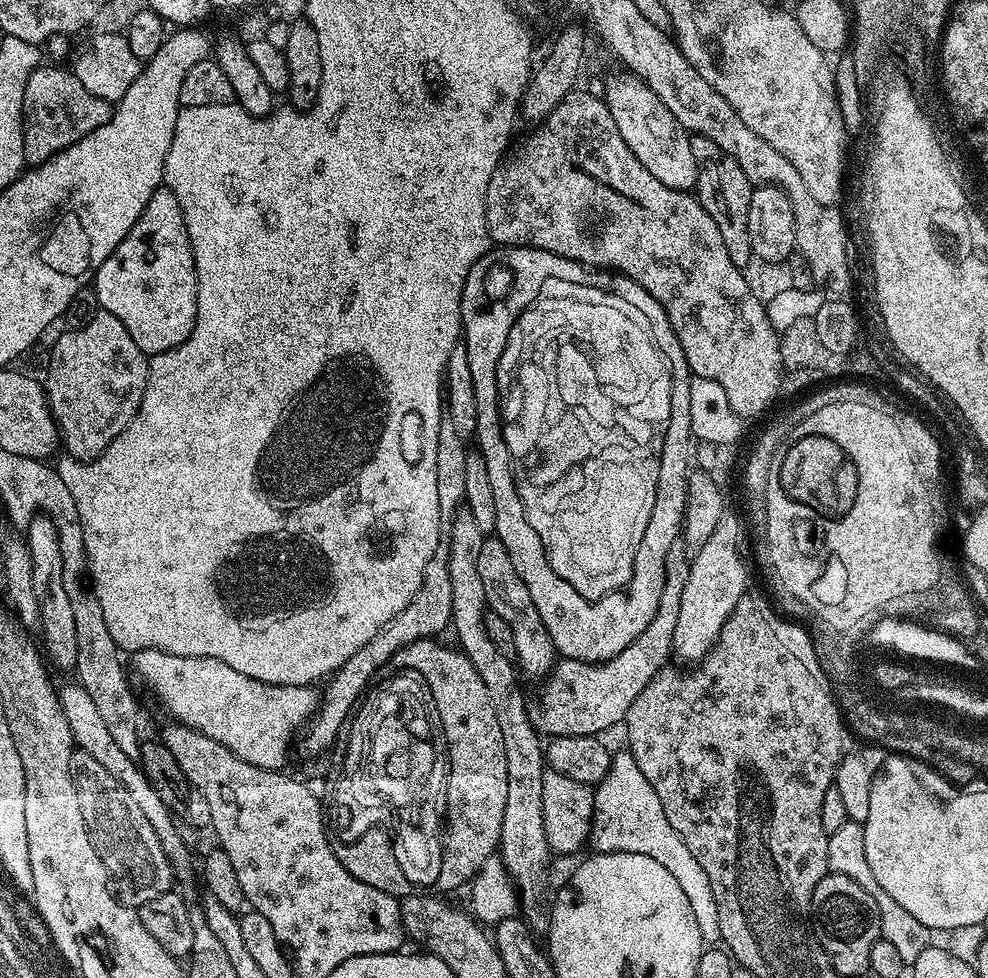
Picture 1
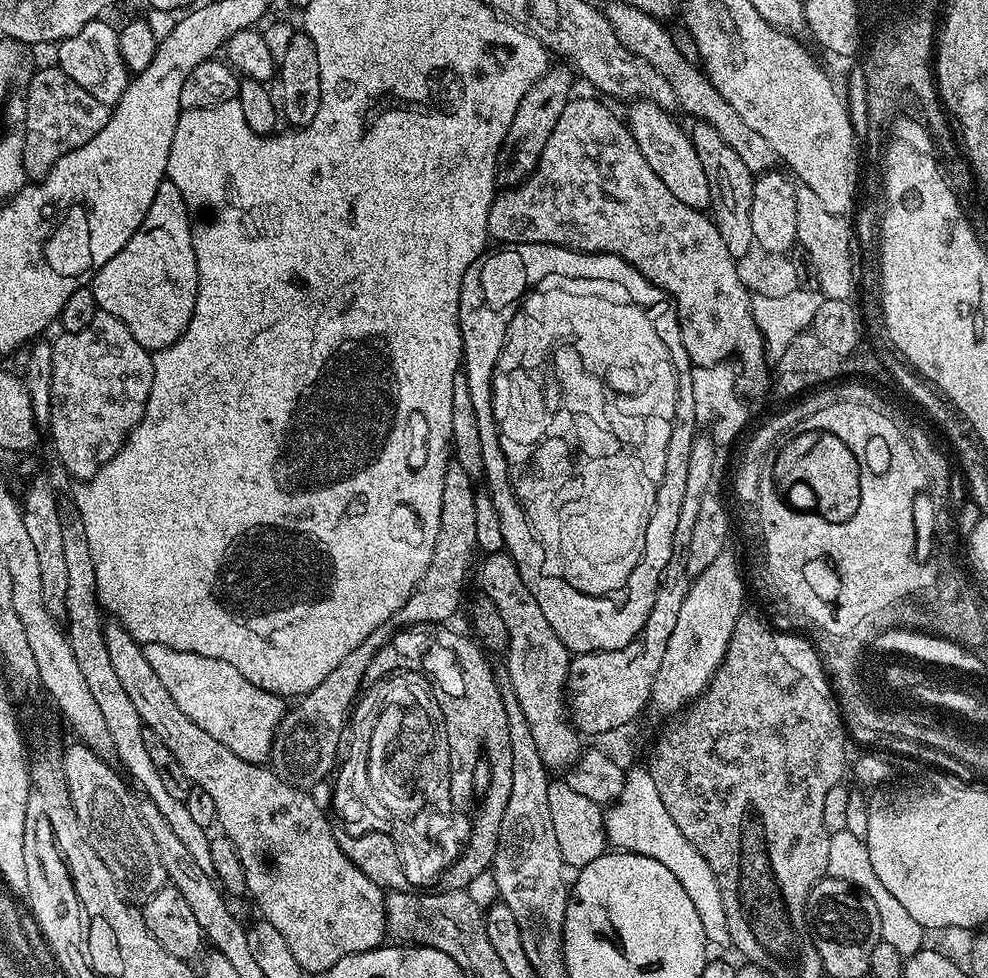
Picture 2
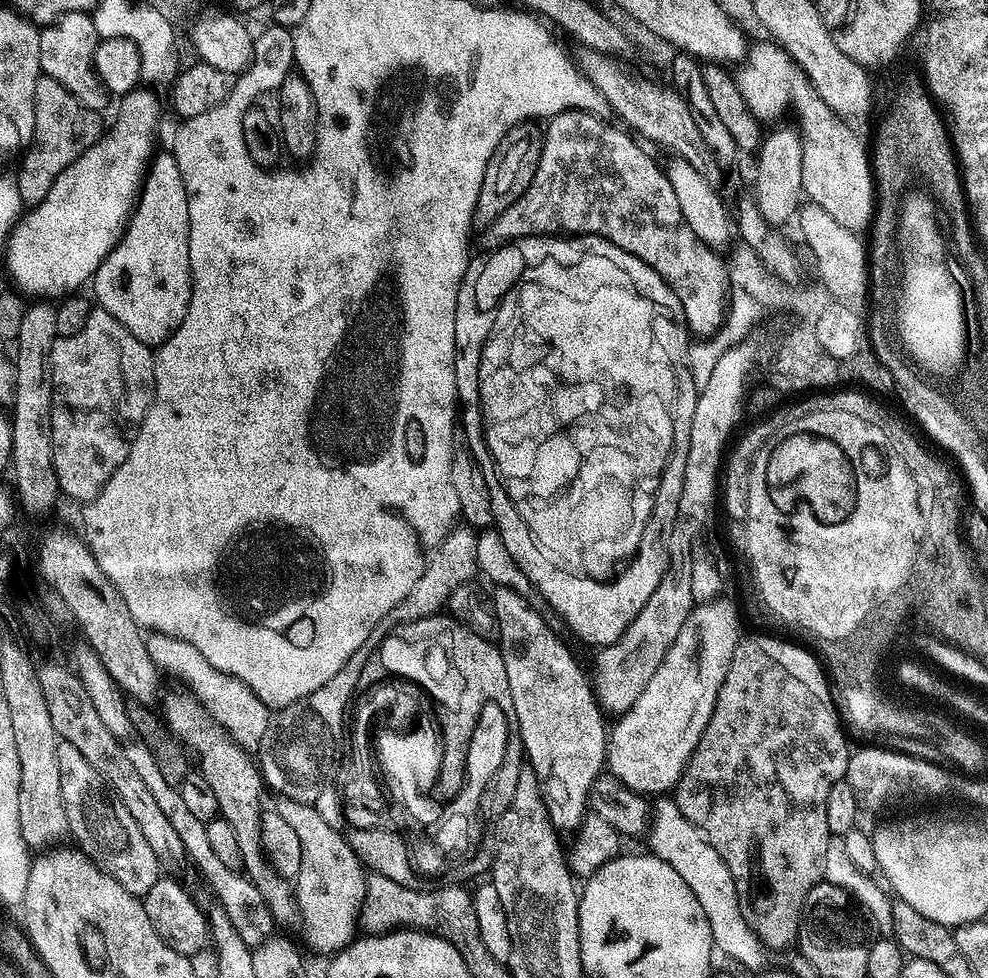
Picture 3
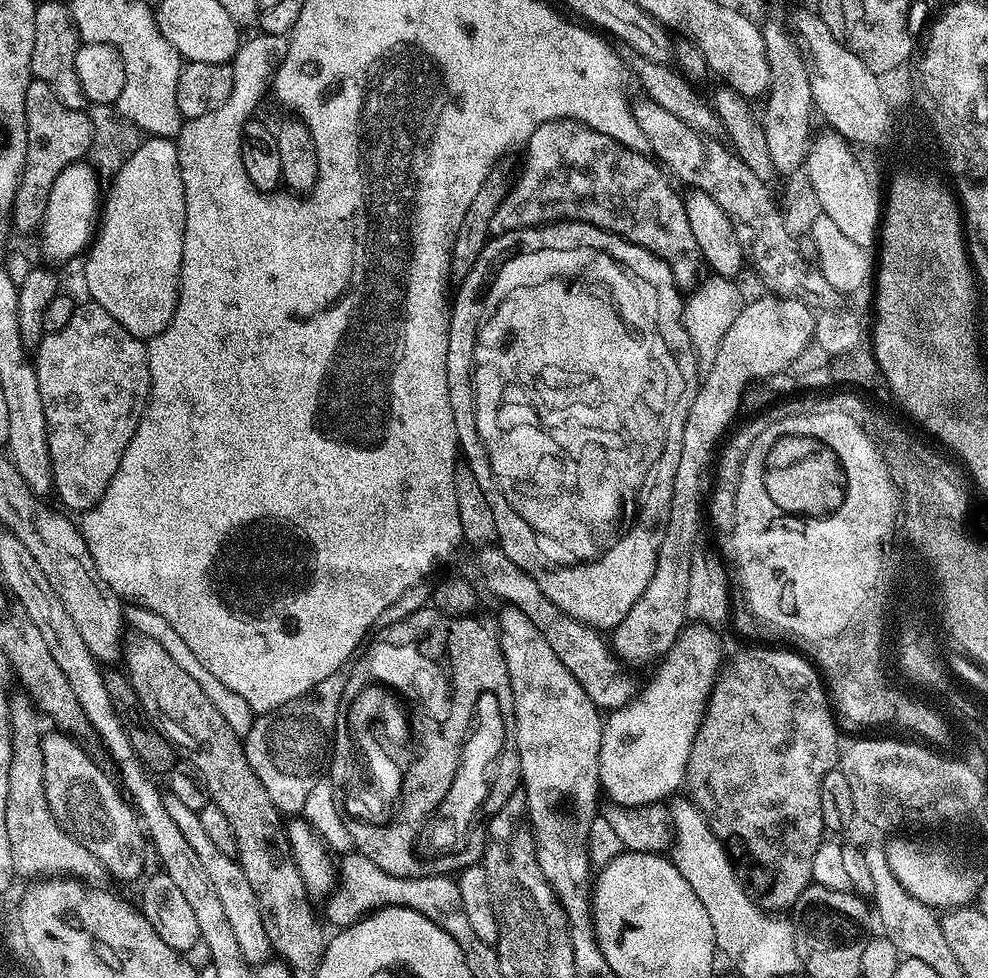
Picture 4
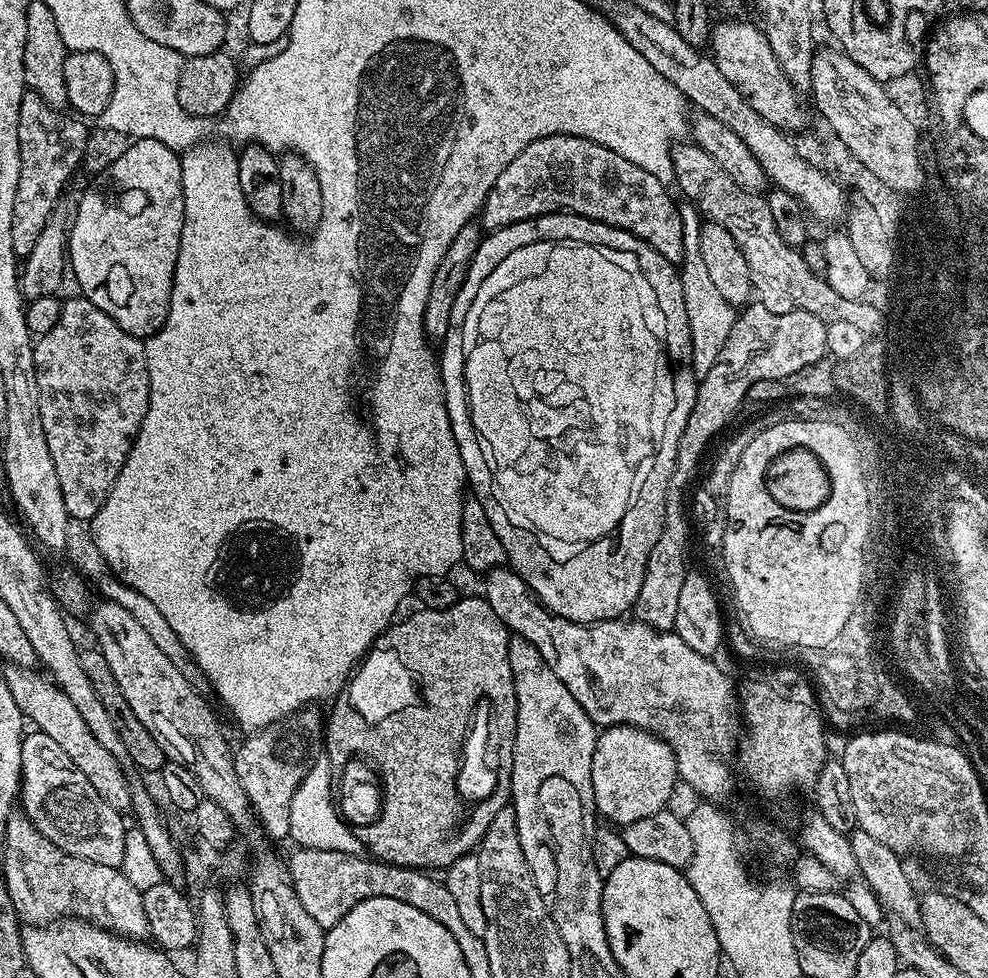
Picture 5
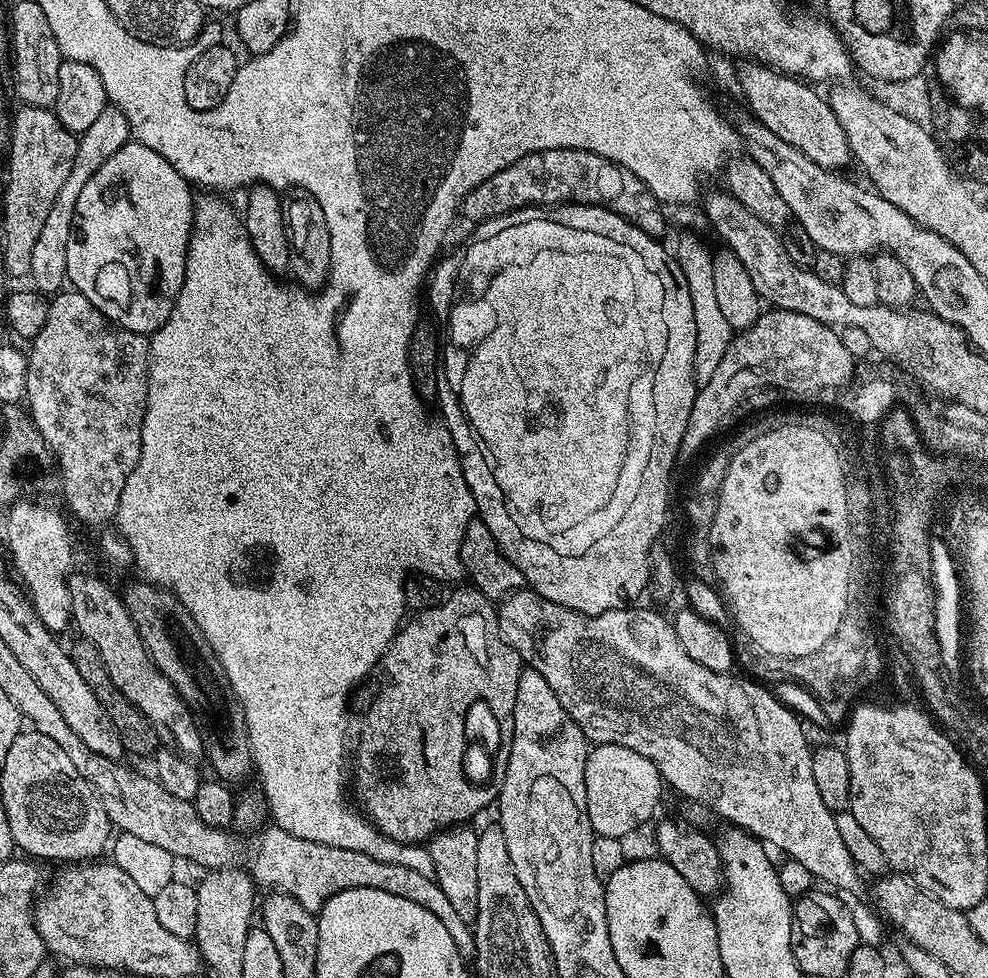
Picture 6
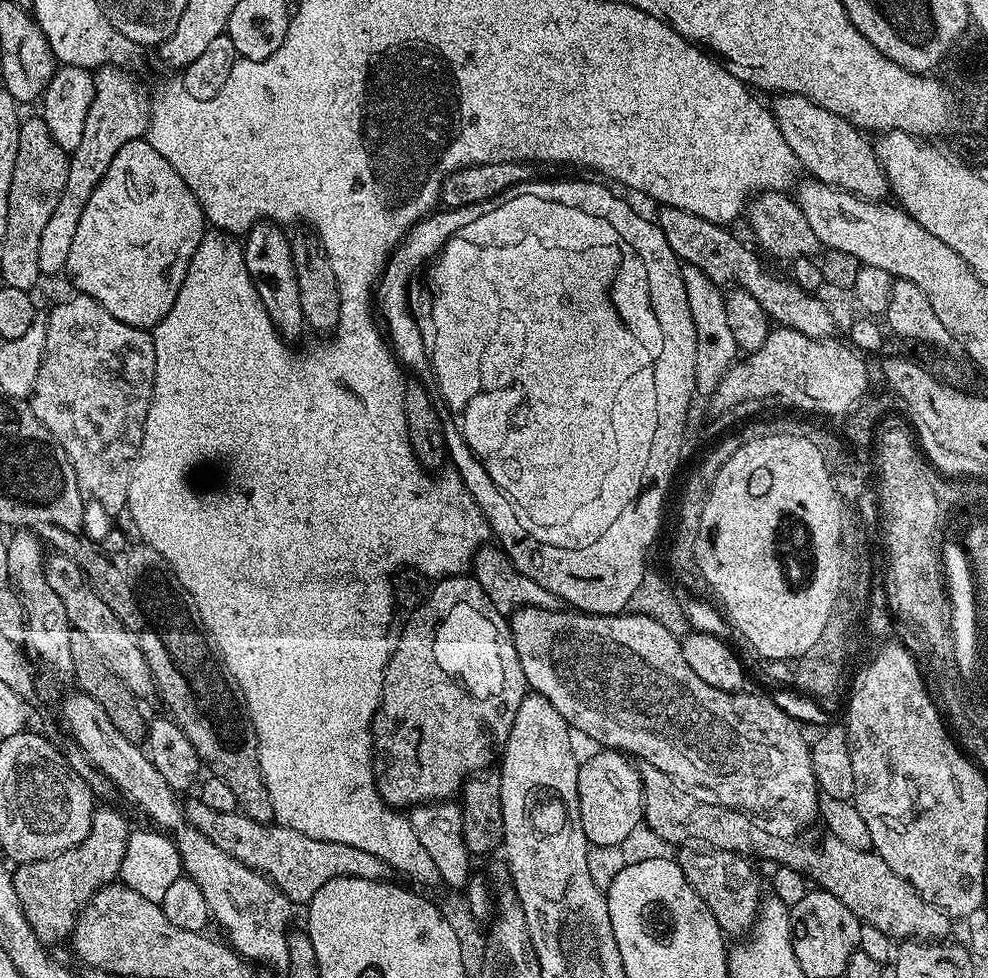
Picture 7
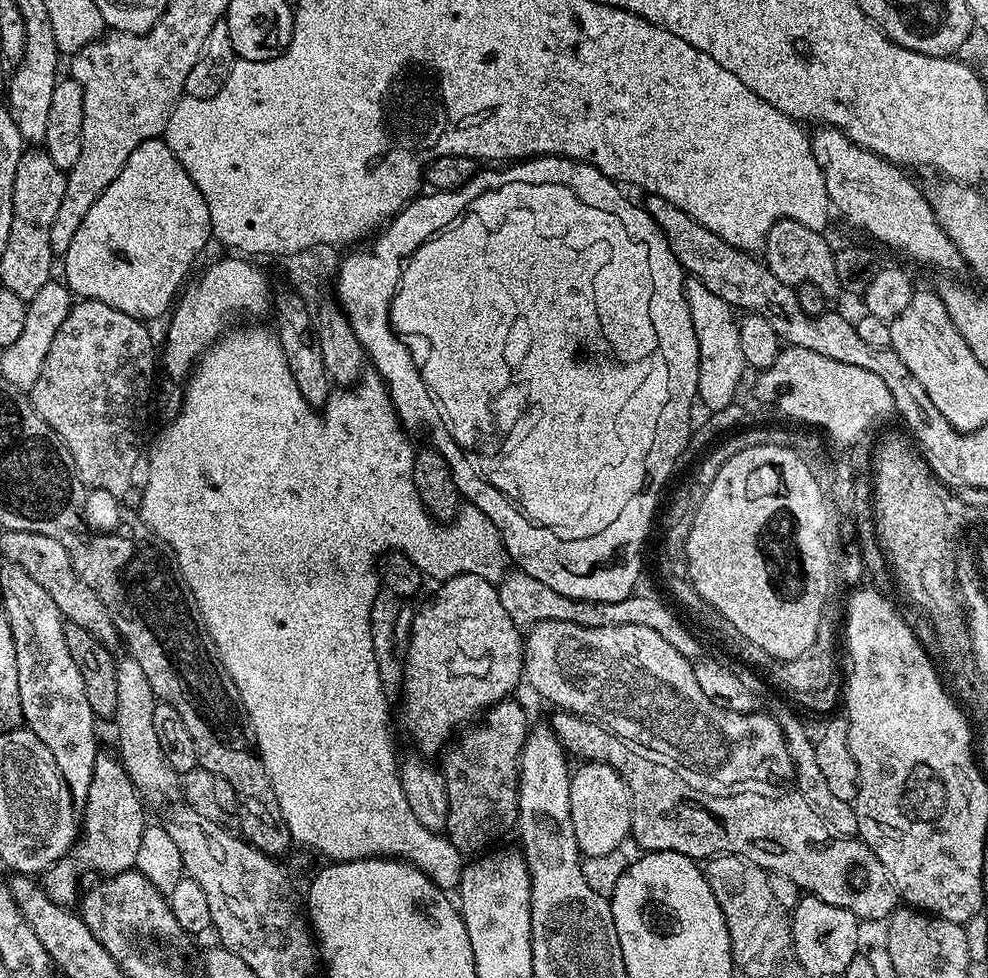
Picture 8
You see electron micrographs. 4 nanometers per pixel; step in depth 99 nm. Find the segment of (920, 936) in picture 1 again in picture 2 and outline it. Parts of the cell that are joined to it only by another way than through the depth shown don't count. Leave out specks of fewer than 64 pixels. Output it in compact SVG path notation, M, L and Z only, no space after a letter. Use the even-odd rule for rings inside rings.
M843 828L831 833L828 841L830 842L830 850L826 857L828 876L833 880L845 880L855 884L868 895L870 902L874 902L874 906L878 906L880 938L890 942L890 946L894 946L894 950L898 950L898 954L902 954L906 958L922 949L925 929L906 911L906 906L902 906L902 902L898 902L898 898L894 898L894 894L890 894L890 890L886 890L886 886L882 886L882 882L874 874L867 839L850 834L850 830Z

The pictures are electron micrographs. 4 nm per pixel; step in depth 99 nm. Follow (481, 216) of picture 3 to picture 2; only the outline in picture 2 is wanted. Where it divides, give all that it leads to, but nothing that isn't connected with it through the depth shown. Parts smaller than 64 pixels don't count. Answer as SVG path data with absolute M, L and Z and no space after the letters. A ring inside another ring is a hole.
M556 62L548 71L526 90L522 102L518 102L518 110L514 110L514 122L506 130L506 138L496 155L496 183L504 188L515 188L532 173L540 161L542 150L550 140L550 134L562 118L562 110L566 110L568 101L573 99L572 76L574 72L567 63Z

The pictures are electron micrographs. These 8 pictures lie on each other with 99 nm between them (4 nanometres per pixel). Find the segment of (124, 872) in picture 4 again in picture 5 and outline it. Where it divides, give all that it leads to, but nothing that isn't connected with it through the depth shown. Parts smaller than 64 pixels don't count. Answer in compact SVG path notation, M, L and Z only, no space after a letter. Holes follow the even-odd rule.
M29 731L22 739L20 759L19 803L24 803L23 815L34 822L34 826L54 846L86 858L90 862L102 862L102 866L119 869L126 851L126 823L121 809L110 806L102 794L90 784L90 778L70 762L66 750L50 738L50 734Z

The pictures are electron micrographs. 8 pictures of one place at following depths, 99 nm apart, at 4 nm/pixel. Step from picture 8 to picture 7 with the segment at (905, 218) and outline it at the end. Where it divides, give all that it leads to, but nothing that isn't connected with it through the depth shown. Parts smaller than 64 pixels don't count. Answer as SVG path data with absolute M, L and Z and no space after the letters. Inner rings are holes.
M780 94L773 100L776 101L770 104L770 111L778 122L778 130L782 130L782 138L786 138L786 146L794 150L796 161L811 179L821 180L830 186L846 190L850 194L862 197L863 200L880 202L889 195L888 179L876 157L873 141L861 129L855 128L851 122L842 119L838 114L830 114L830 110L810 102L805 96Z

